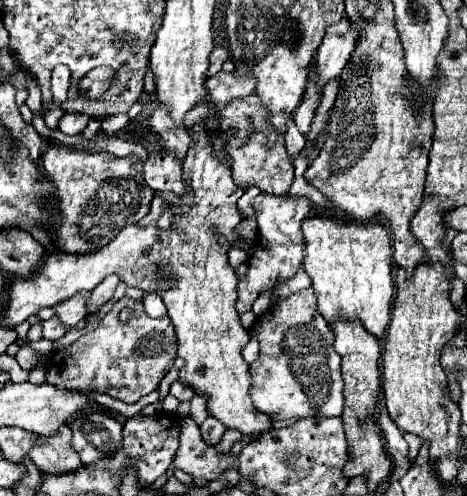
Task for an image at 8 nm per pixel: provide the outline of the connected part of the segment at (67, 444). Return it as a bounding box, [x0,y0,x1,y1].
[31,427,83,475]

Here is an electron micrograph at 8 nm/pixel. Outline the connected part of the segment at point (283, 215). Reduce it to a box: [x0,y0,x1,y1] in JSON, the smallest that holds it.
[237,193,311,313]

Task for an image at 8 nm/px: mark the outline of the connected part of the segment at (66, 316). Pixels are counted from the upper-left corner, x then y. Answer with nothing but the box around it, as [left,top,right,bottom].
[55,291,91,328]

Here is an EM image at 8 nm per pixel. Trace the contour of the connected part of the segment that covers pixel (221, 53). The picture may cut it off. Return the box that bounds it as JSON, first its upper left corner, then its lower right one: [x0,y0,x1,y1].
[207,47,229,77]

